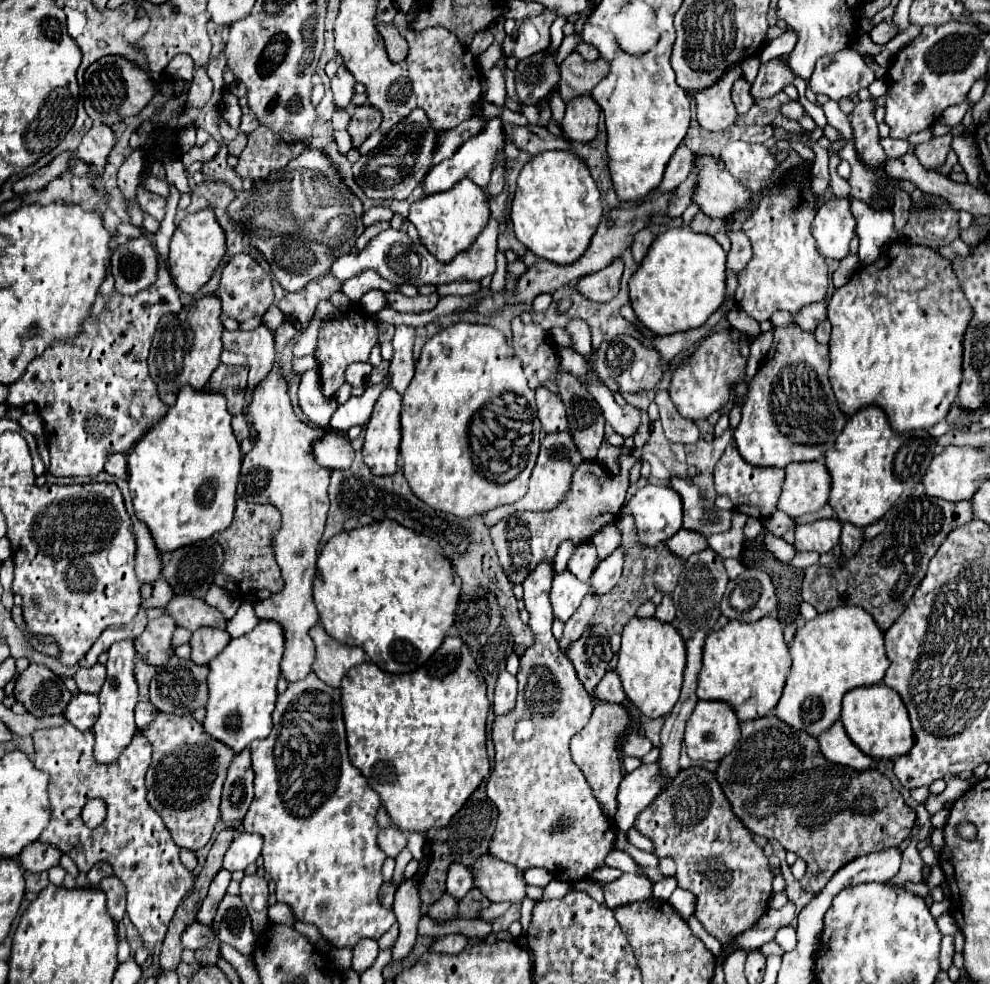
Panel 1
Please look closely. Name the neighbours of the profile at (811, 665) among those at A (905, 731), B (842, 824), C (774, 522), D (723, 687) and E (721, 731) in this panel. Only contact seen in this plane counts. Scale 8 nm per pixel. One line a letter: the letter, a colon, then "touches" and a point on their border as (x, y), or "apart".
A: touches (853, 689)
B: touches (792, 727)
C: apart
D: touches (786, 678)
E: apart

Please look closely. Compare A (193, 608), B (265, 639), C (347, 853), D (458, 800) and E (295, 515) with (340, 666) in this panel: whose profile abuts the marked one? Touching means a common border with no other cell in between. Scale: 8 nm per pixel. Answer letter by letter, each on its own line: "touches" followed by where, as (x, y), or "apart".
A: apart
B: apart
C: touches (323, 681)
D: touches (349, 669)
E: touches (314, 645)

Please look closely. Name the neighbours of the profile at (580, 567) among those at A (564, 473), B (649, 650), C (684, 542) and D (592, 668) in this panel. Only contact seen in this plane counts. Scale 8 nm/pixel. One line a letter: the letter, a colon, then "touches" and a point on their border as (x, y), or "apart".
A: apart
B: apart
C: apart
D: apart

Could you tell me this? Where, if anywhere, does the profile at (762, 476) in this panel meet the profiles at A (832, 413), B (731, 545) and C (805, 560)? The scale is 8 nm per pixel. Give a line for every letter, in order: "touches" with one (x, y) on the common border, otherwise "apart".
A: touches (754, 464)
B: touches (741, 512)
C: apart

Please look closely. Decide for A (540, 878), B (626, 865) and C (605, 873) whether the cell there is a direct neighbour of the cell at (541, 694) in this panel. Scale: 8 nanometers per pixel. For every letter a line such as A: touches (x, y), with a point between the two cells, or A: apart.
A: touches (541, 868)
B: touches (607, 855)
C: touches (595, 870)

